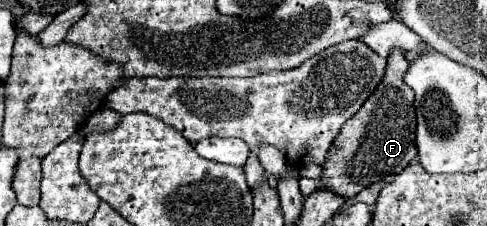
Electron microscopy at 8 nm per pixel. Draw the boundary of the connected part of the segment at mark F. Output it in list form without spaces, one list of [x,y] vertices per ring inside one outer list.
[[[403,50],[391,52],[387,56],[387,68],[381,84],[369,96],[369,100],[361,106],[361,110],[345,122],[337,140],[333,142],[327,164],[323,164],[323,188],[343,196],[353,198],[363,188],[381,182],[389,174],[399,174],[405,170],[417,156],[415,148],[415,106],[413,106],[413,90],[405,84],[405,72],[409,62]]]

